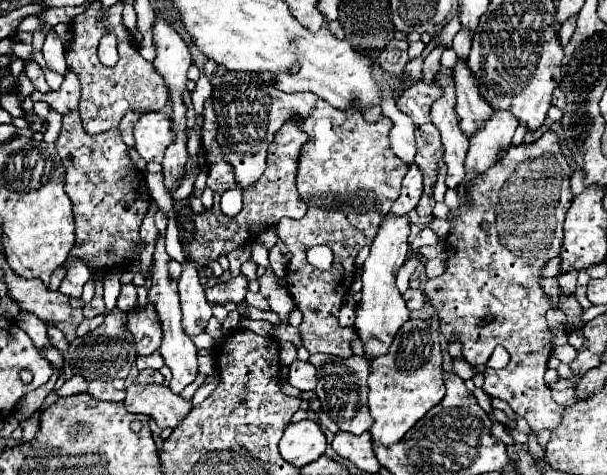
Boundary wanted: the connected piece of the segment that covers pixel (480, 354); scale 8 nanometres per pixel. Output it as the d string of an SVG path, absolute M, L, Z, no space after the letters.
M552 128L546 130L536 142L510 146L490 170L486 170L476 180L466 182L468 194L472 196L474 204L464 206L464 202L460 200L460 208L448 214L452 228L446 238L446 270L442 276L432 278L424 284L424 292L440 316L440 332L446 336L446 340L450 340L452 334L460 336L464 344L462 356L470 364L486 364L496 344L508 350L510 362L506 368L494 370L486 366L482 390L490 398L508 402L514 414L522 416L534 432L556 430L564 414L564 406L560 406L552 398L552 390L544 382L546 362L554 348L554 334L544 316L552 306L552 298L546 296L540 280L548 260L560 256L562 222L572 202L570 176L572 168L568 164L568 158L564 158L558 136Z

